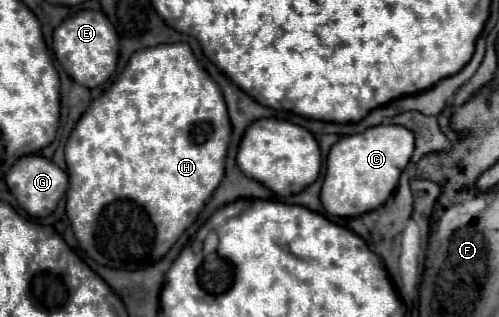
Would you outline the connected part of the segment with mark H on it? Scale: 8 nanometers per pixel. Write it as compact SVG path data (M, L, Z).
M173 43L173 45L157 45L147 47L131 55L129 65L119 75L119 79L113 83L109 91L105 91L99 99L91 103L91 107L81 115L77 121L67 145L65 145L65 161L67 161L67 173L69 173L69 189L67 189L67 217L71 221L73 233L81 245L81 249L95 259L97 263L111 267L111 269L147 269L153 263L157 263L181 237L181 233L197 219L199 211L207 203L207 199L213 195L213 191L219 187L221 179L225 177L225 157L227 147L231 139L231 123L225 99L221 95L219 85L209 77L209 73L197 63L191 47L187 43Z

